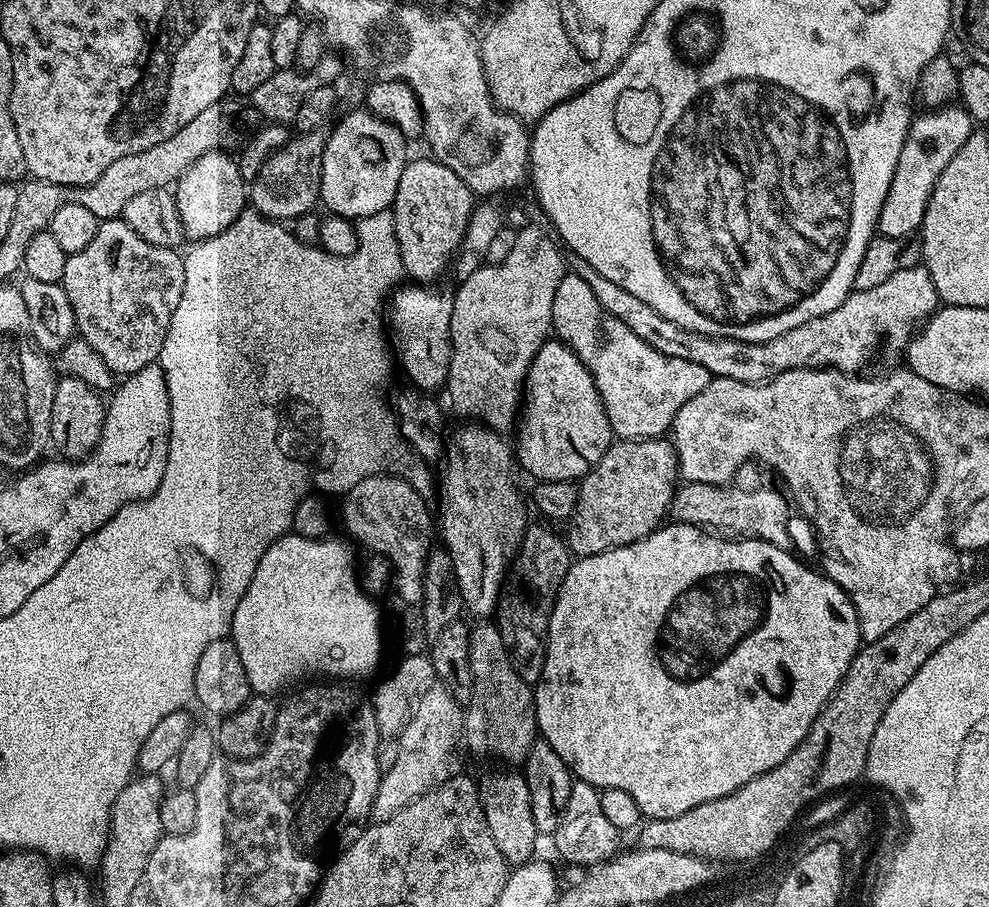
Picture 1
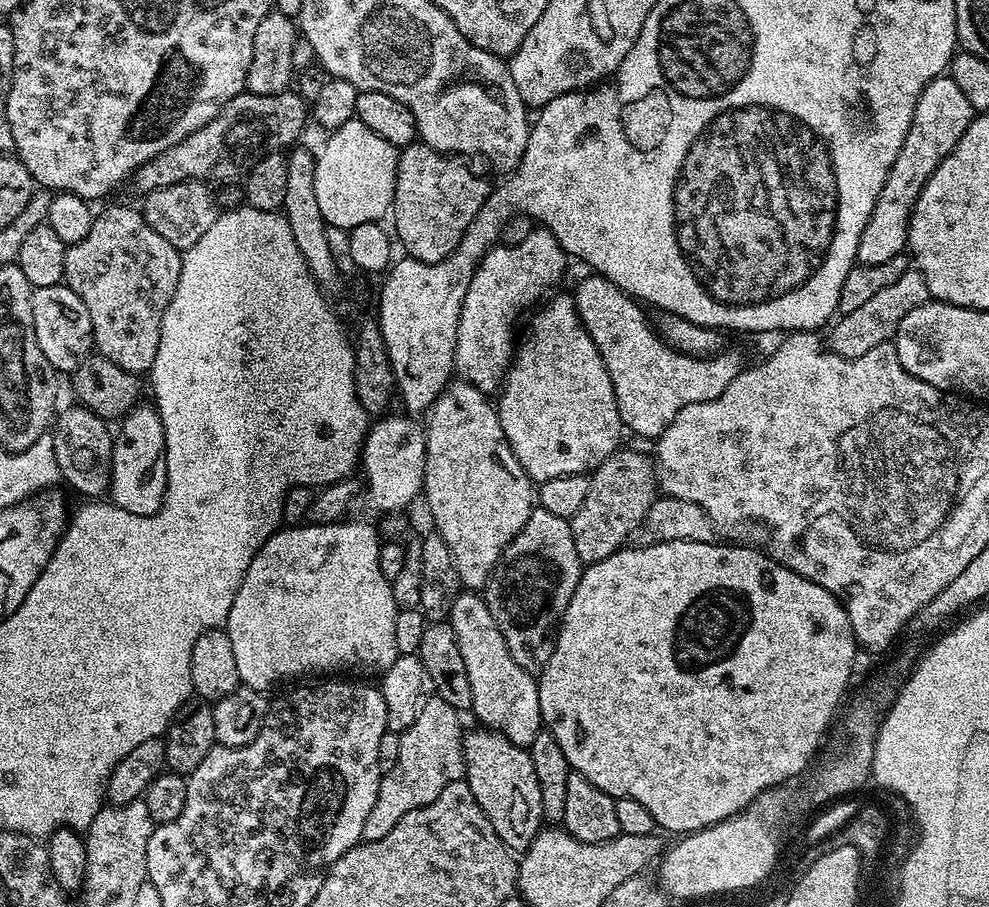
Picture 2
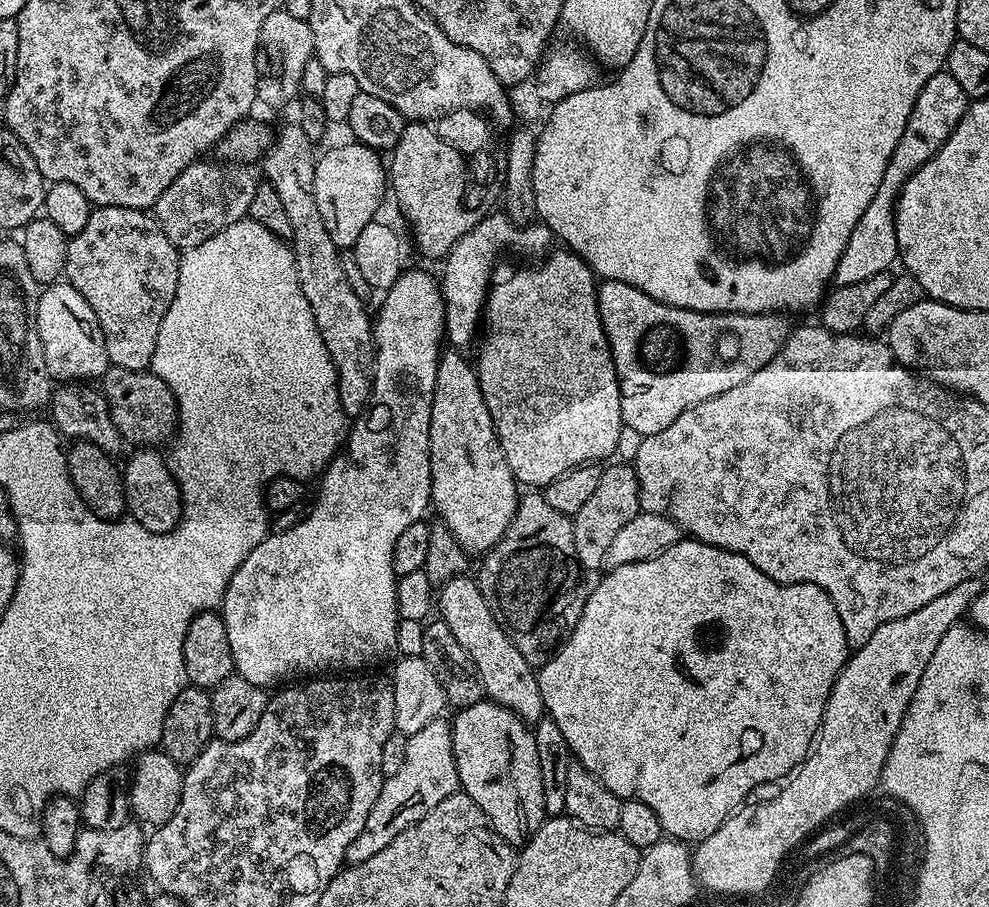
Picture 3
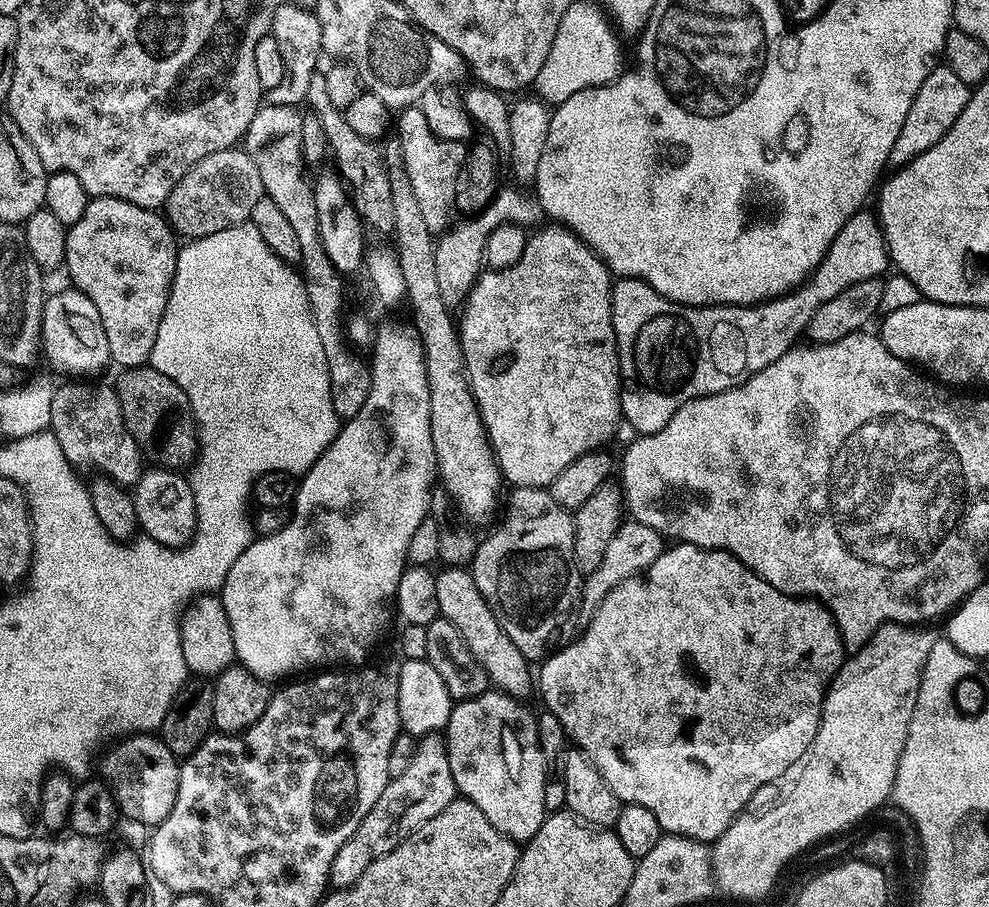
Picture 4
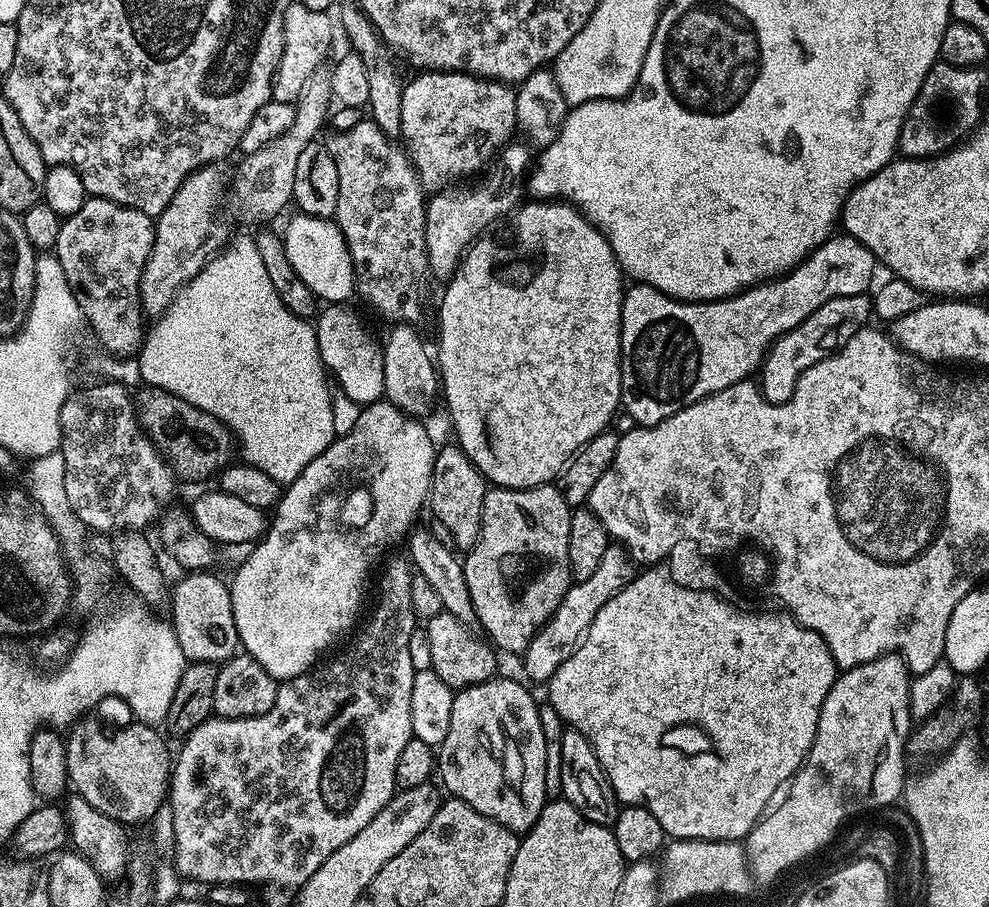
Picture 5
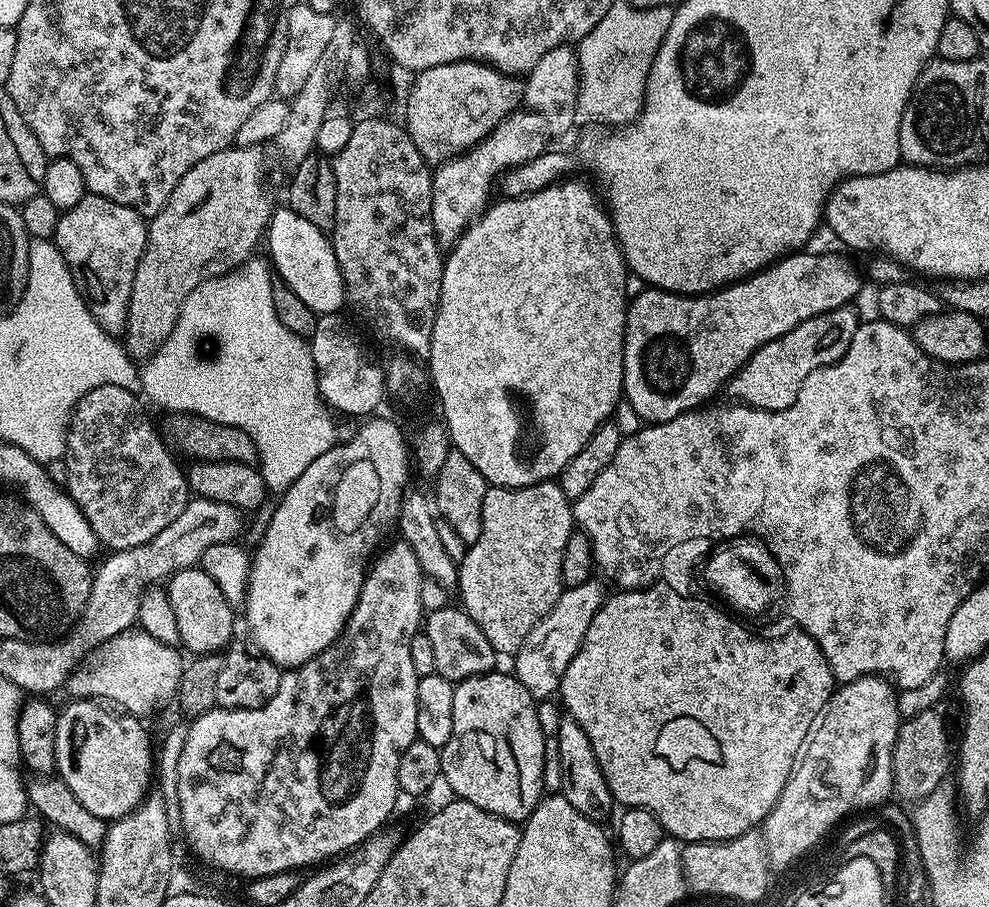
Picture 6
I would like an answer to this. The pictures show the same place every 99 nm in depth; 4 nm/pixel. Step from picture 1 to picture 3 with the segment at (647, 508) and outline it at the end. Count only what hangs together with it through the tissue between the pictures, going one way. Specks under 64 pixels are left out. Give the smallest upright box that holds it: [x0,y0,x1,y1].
[571,462,642,570]

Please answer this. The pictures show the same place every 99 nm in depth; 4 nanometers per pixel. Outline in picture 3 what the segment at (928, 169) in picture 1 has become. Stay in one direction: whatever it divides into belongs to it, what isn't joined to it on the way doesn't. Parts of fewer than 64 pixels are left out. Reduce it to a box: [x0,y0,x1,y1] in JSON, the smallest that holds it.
[834,70,969,285]

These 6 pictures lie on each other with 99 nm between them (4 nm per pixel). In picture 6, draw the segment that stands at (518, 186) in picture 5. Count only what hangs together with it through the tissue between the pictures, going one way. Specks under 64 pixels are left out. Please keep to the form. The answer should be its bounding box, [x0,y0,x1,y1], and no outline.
[428,110,550,246]

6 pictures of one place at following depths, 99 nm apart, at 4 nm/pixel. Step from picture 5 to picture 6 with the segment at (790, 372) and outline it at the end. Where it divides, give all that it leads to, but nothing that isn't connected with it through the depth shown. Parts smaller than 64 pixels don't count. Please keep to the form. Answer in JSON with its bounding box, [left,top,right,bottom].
[726,304,862,412]

